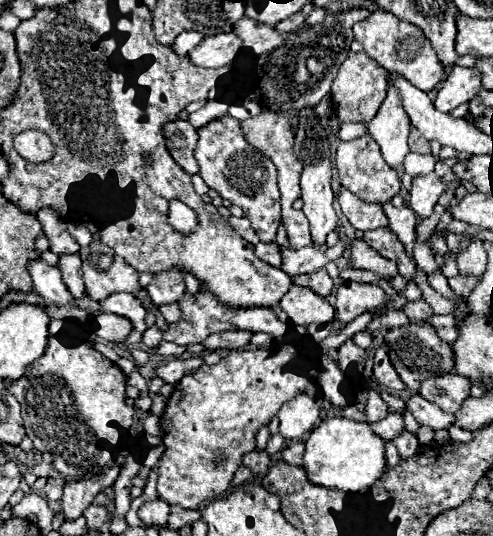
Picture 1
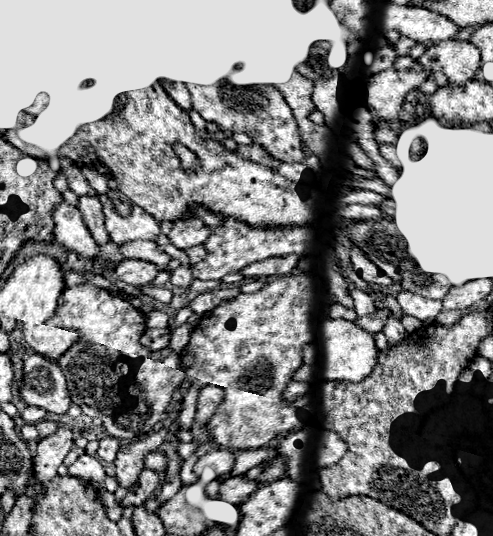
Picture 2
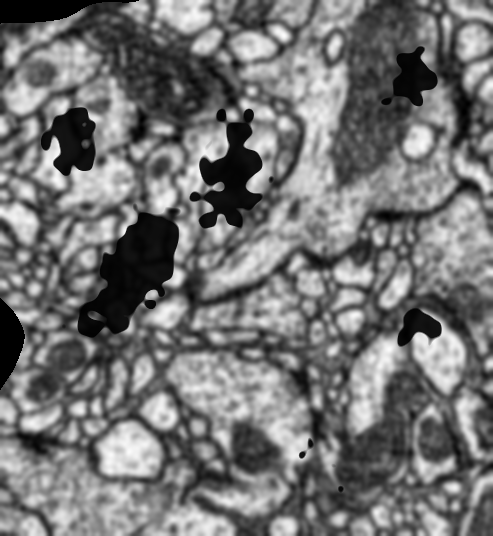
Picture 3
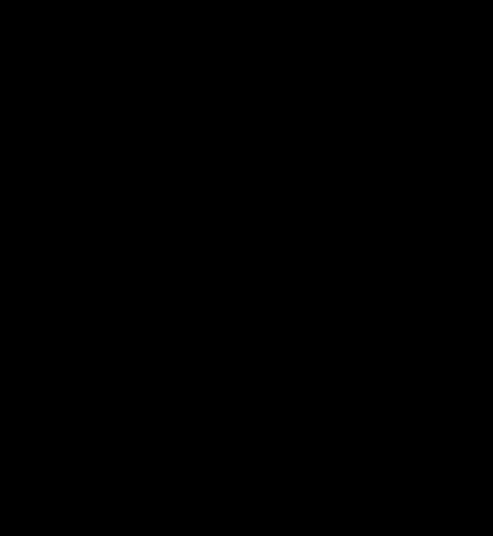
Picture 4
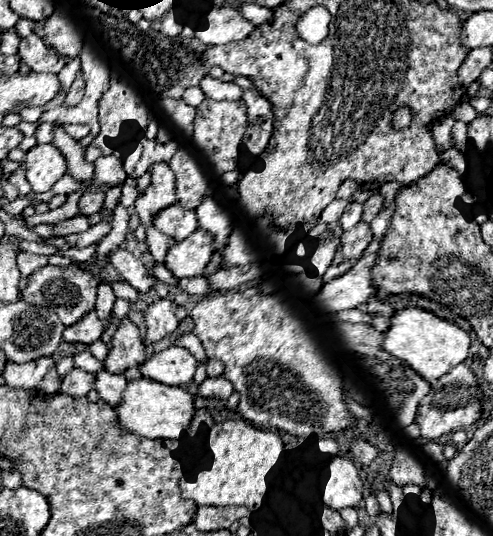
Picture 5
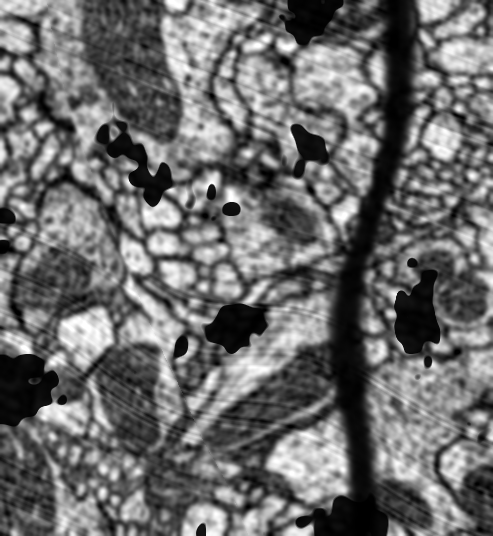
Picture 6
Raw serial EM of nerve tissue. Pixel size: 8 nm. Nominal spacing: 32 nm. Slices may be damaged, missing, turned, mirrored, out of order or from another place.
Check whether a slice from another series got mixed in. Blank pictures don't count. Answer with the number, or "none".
none

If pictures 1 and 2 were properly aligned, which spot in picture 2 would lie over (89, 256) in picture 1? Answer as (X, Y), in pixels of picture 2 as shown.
(110, 202)

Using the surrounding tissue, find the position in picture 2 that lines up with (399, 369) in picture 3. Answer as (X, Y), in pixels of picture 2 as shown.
(70, 324)

